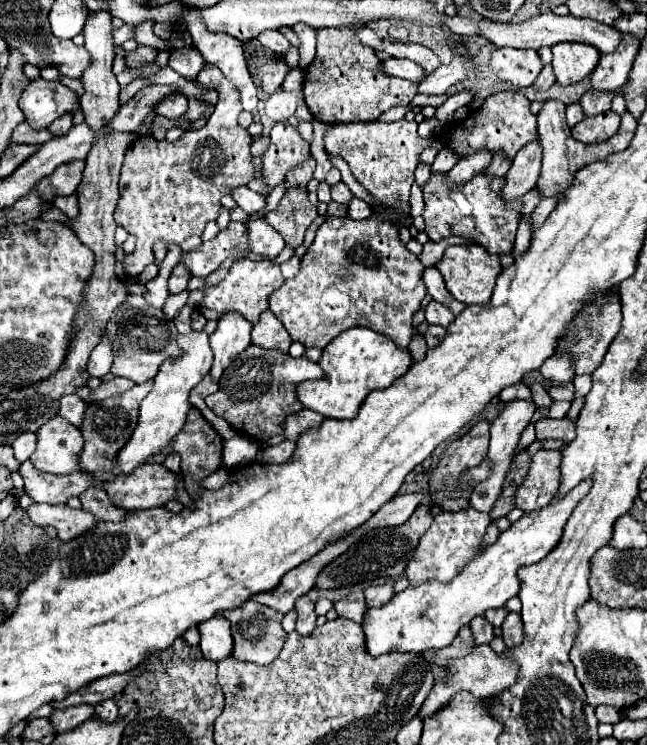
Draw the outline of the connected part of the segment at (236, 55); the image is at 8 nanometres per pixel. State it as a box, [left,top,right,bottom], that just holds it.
[184,10,256,110]

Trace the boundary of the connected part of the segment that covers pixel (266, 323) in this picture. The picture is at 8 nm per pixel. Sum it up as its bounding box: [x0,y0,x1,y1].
[252,310,292,352]

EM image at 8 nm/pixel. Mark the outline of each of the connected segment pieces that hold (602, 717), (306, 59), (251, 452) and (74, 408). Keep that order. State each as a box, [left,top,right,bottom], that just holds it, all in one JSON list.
[[596,706,620,724],[292,24,316,70],[222,434,260,468],[58,394,86,426]]

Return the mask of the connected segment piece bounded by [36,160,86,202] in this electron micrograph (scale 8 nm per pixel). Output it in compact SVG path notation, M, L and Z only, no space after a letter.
M74 160L68 164L58 166L48 178L40 180L36 184L36 188L42 194L42 200L54 200L56 196L70 196L76 192L80 180L82 180L82 172L84 172L86 162L84 160Z

